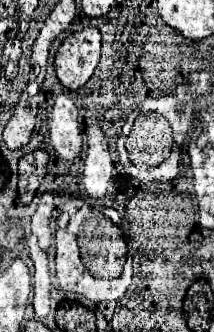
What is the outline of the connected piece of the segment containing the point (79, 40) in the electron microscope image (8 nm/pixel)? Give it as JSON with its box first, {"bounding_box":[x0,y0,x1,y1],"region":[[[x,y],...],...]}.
{"bounding_box":[56,28,100,90],"region":[[[82,28],[72,32],[60,44],[56,54],[56,72],[58,80],[68,90],[78,90],[90,80],[94,64],[100,60],[100,36],[98,28]]]}

